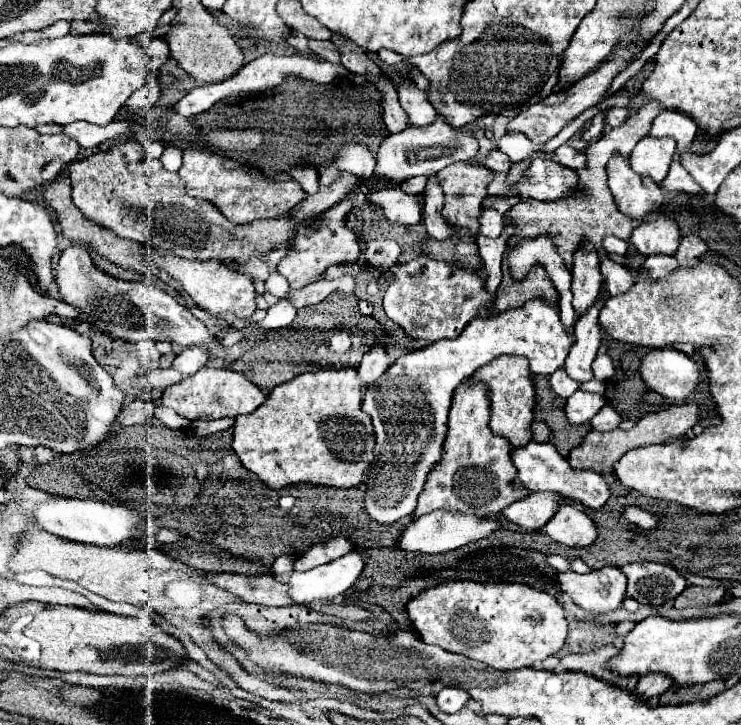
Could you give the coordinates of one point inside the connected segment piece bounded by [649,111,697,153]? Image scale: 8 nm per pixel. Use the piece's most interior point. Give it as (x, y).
(669, 124)

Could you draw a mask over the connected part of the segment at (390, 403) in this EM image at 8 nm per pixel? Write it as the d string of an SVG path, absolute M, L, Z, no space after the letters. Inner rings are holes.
M531 299L519 309L503 311L497 315L487 315L471 321L457 339L437 341L425 349L411 351L399 357L379 381L365 391L363 411L373 419L375 429L375 459L367 473L367 491L365 491L365 509L371 519L377 523L395 523L401 517L413 515L417 507L417 497L425 485L425 477L433 471L433 465L441 459L443 443L447 437L447 415L451 407L453 391L471 377L483 365L489 365L501 355L521 355L529 359L529 369L535 375L553 375L557 369L565 367L565 359L573 345L573 331L567 331L559 317L559 305L545 299Z

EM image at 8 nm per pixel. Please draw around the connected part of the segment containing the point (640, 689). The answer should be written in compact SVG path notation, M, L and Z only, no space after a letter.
M649 673L645 677L639 677L635 693L643 699L653 699L653 697L665 693L671 687L671 683L673 683L673 679L665 677L665 673Z

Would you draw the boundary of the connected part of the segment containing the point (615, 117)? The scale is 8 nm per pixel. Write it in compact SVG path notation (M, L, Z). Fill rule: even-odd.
M623 107L623 109L607 109L605 111L605 123L609 125L609 127L619 127L619 125L623 125L627 119L631 117L631 113L629 113L629 109L627 107Z

